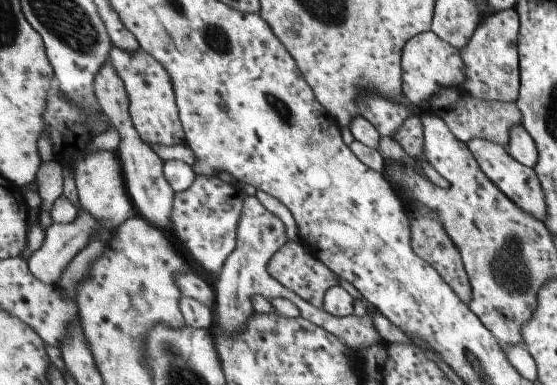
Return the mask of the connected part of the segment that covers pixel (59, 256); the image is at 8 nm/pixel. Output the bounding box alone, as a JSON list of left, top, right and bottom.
[27,162,102,285]

